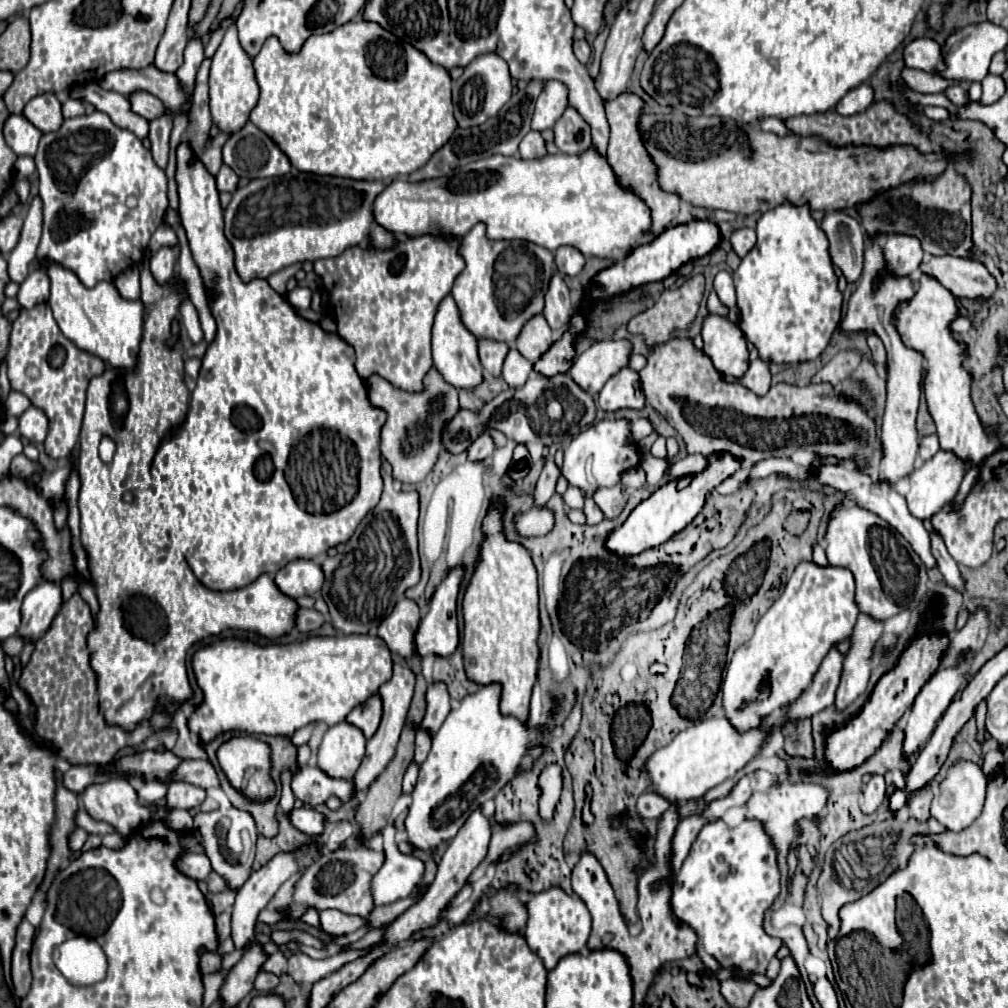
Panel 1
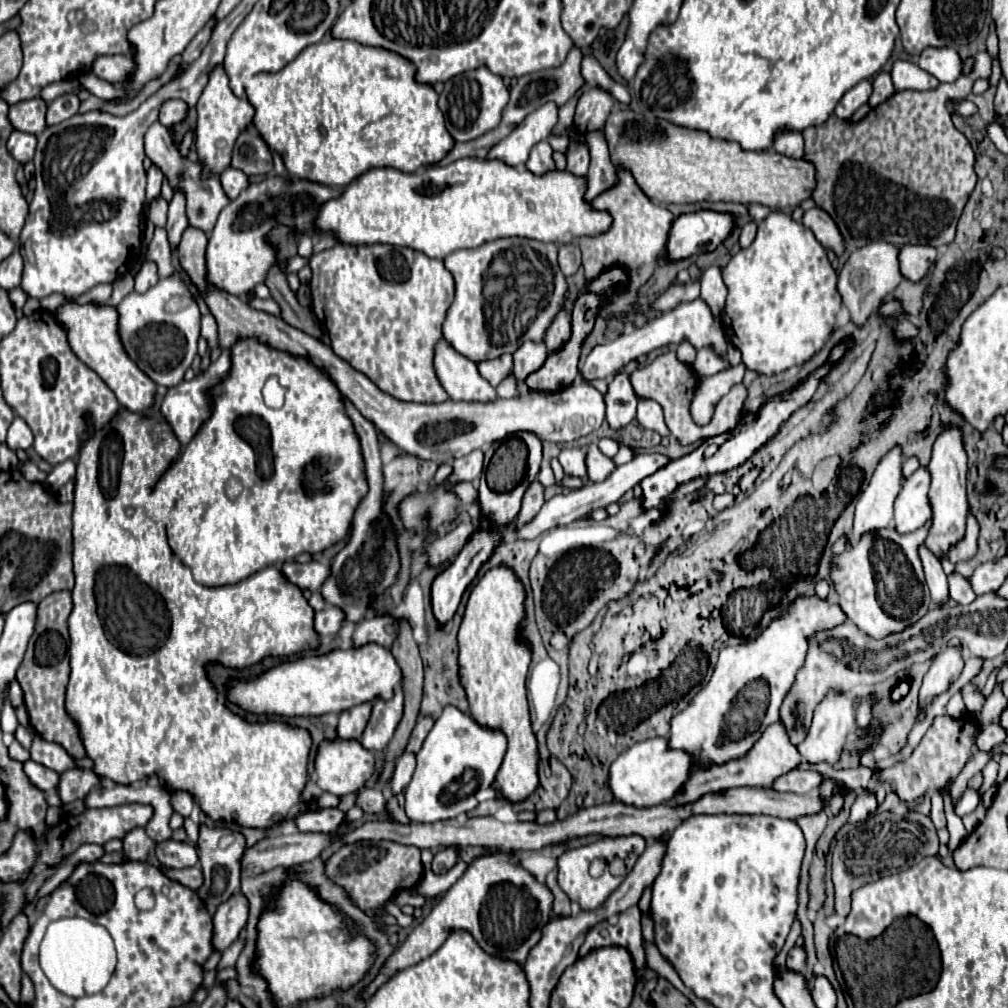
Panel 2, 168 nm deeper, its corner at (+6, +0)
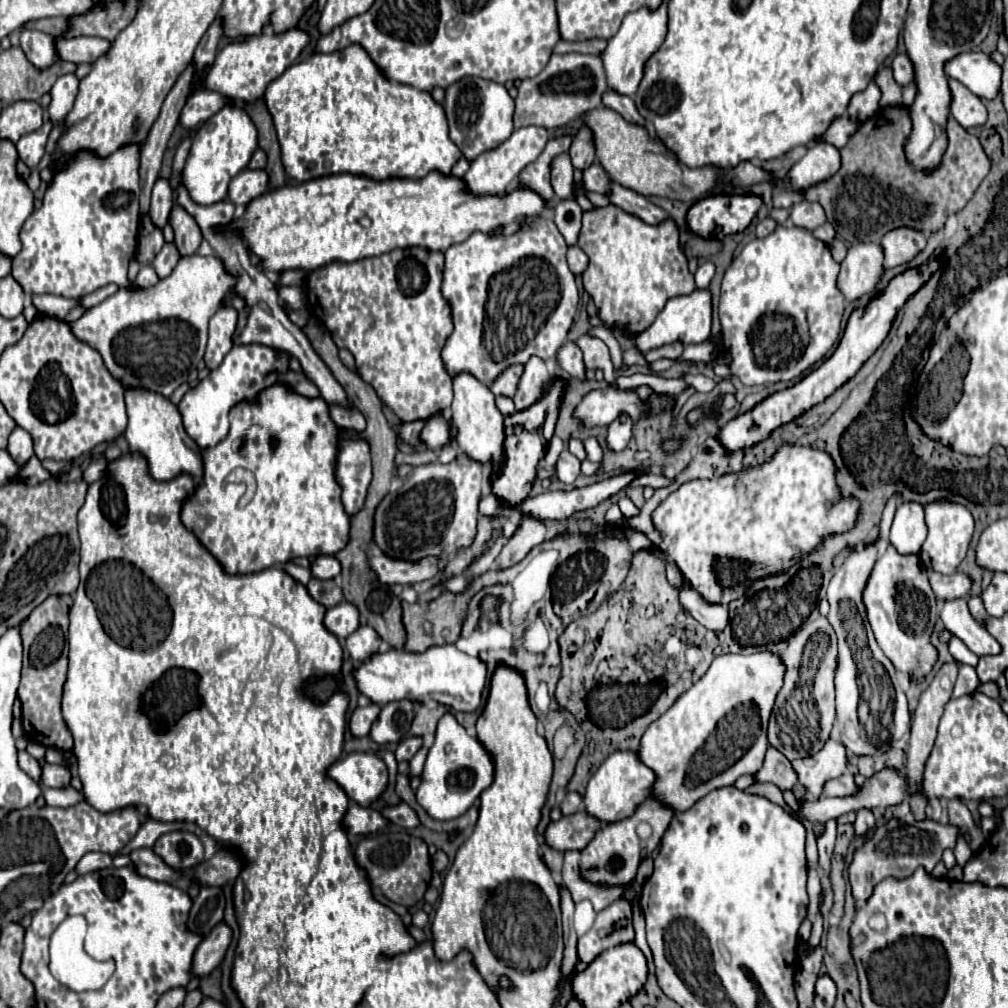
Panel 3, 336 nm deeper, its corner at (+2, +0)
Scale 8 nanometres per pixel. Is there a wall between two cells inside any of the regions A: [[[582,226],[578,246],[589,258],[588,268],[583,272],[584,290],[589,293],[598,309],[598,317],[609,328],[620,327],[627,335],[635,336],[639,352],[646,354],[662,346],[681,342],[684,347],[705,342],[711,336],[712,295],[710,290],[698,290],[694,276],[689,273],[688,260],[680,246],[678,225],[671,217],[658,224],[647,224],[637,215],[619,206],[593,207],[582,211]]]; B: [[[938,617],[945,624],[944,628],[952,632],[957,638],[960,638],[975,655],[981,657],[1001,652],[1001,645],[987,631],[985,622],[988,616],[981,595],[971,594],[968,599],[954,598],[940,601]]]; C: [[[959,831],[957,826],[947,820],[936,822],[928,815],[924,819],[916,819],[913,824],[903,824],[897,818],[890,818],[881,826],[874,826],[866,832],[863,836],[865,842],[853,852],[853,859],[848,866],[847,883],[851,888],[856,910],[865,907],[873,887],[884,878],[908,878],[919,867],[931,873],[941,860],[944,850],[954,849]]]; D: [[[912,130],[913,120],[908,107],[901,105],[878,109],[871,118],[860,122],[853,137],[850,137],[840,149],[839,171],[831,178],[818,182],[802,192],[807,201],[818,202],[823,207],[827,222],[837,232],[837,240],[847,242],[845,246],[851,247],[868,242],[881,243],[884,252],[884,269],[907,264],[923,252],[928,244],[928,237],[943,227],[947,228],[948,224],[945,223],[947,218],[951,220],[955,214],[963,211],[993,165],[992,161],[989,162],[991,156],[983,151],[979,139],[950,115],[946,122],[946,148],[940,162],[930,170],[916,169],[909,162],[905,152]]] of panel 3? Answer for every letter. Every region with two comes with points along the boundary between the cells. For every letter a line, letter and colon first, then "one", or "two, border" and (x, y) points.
A: two, border (695, 289), (689, 293), (671, 297), (653, 321), (634, 335)
B: two, border (967, 599), (966, 602), (970, 613), (984, 624)
C: one
D: two, border (927, 237), (915, 229), (898, 228), (889, 231), (880, 242)

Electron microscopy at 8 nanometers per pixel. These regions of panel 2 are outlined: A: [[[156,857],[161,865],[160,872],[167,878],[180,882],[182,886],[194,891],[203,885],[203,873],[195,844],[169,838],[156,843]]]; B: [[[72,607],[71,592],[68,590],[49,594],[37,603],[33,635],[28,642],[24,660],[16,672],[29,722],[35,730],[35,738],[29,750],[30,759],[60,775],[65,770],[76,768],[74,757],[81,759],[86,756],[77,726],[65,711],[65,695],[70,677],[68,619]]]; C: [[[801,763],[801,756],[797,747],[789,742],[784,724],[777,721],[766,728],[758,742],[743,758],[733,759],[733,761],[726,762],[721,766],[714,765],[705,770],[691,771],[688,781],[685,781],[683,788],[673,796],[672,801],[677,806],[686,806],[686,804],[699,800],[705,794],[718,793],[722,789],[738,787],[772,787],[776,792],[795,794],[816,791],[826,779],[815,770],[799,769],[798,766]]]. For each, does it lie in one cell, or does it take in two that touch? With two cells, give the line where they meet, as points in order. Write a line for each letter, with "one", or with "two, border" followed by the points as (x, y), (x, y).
A: two, border (198, 864), (183, 868), (170, 868), (161, 865)
B: two, border (35, 735), (38, 734), (48, 741), (58, 743), (73, 757)
C: two, border (797, 768), (795, 767), (787, 773), (783, 773), (772, 784), (772, 787)

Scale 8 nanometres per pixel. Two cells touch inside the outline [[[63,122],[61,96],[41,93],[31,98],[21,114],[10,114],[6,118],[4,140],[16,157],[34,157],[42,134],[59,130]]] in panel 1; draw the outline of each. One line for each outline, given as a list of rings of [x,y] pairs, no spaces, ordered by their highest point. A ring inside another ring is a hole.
[[[41,93],[25,105],[23,116],[42,134],[59,130],[64,122],[62,98],[54,93]]]
[[[10,114],[4,123],[4,140],[16,157],[37,153],[42,132],[35,128],[23,114]]]

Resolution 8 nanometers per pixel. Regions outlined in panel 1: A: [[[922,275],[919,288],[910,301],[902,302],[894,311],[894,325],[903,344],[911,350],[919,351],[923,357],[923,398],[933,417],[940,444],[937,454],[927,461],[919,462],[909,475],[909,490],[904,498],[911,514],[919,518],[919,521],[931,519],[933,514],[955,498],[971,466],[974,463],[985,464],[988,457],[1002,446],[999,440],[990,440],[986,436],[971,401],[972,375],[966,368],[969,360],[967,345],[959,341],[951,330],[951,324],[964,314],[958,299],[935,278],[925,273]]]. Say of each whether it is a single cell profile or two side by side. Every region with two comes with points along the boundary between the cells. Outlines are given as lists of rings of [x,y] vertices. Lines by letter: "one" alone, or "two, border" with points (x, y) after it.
A: two, border (940, 449), (946, 449), (961, 459), (974, 462)

